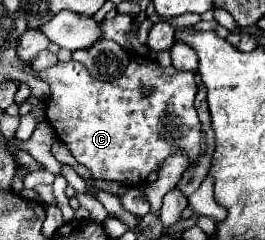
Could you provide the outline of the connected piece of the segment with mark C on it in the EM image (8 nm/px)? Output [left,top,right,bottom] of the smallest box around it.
[40,49,202,187]

